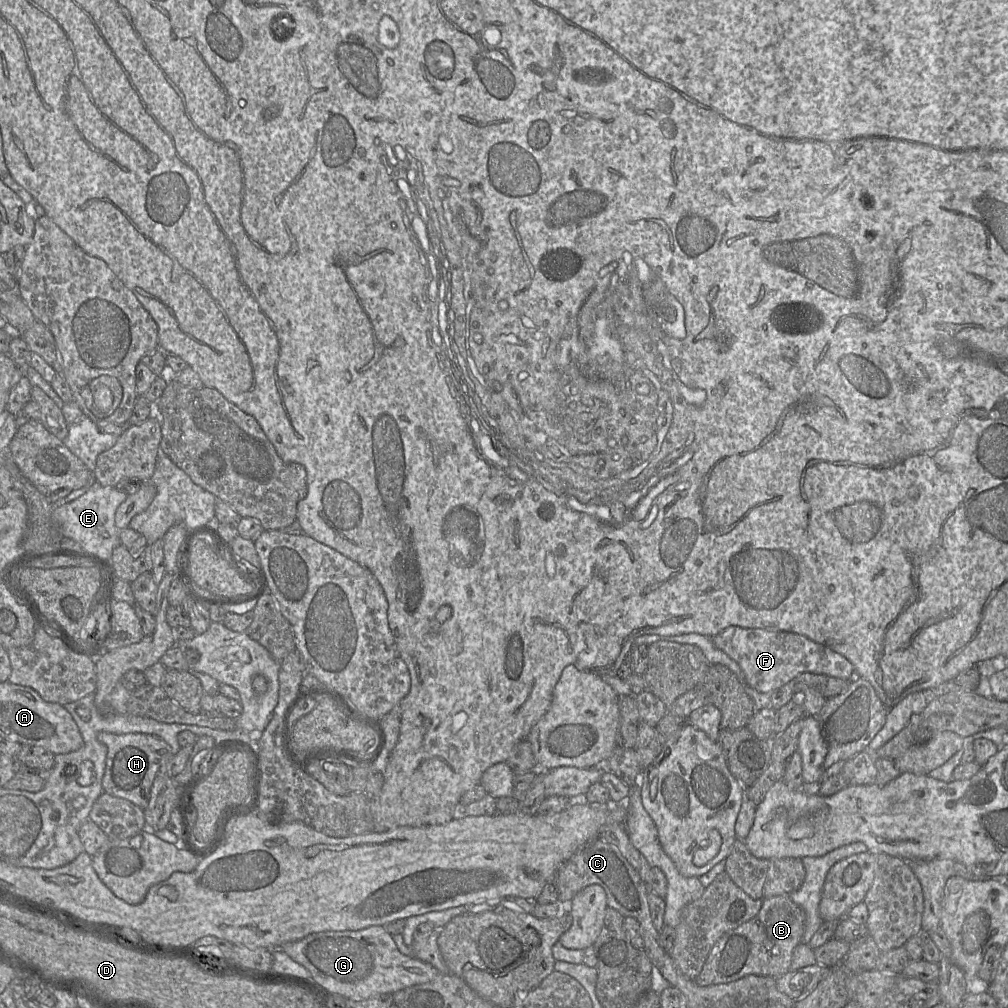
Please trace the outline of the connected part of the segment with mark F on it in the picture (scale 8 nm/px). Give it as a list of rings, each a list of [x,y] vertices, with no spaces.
[[[730,626],[712,637],[712,639],[714,645],[718,649],[722,650],[739,664],[745,674],[748,684],[762,693],[772,693],[791,681],[796,682],[795,679],[806,672],[824,674],[845,680],[852,680],[855,677],[854,666],[846,657],[801,634],[785,631],[768,631],[760,628]]]

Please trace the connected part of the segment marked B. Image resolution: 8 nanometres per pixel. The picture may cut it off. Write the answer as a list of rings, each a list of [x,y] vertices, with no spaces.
[[[789,895],[763,898],[754,918],[718,939],[695,982],[706,987],[734,982],[748,975],[779,978],[790,971],[793,952],[802,941],[805,920],[804,910]]]

